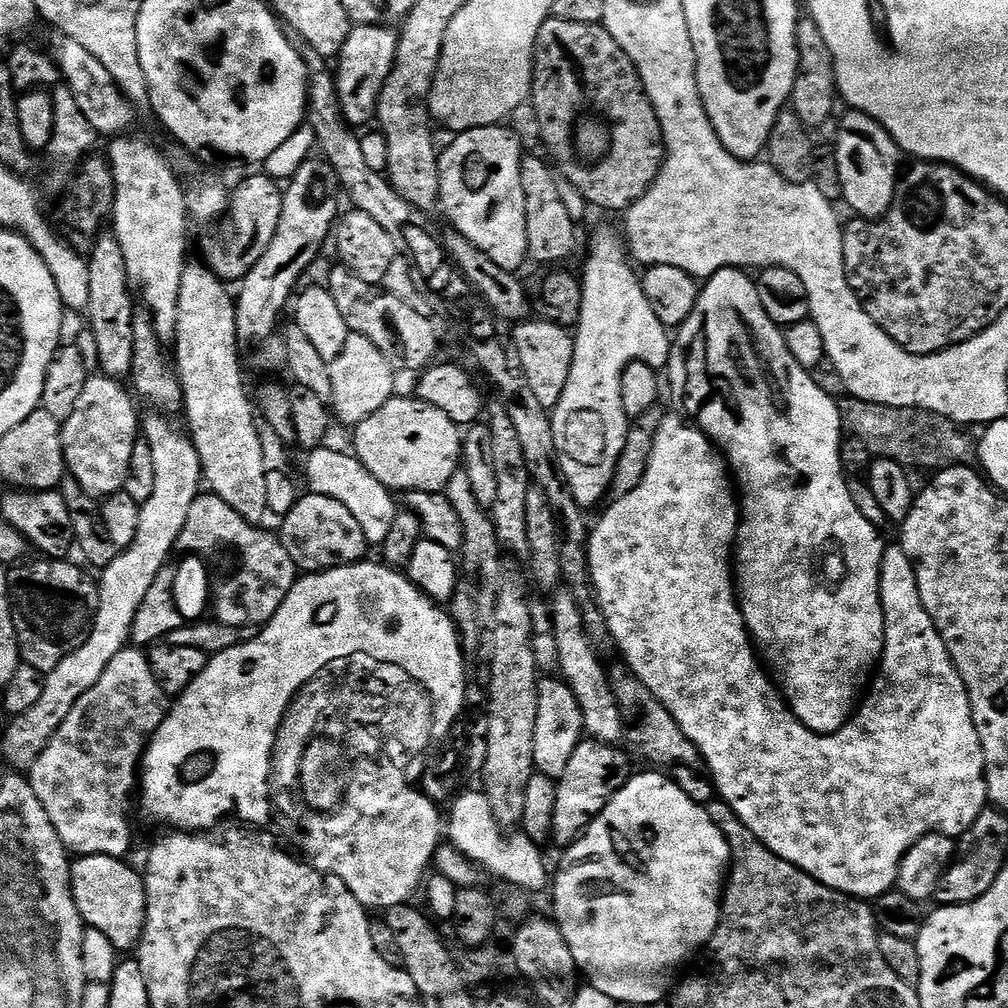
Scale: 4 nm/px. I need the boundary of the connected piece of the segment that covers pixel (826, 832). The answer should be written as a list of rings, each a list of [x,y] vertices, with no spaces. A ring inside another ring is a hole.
[[[665,415],[661,419],[654,434],[646,474],[642,474],[642,480],[638,482],[638,486],[634,486],[634,490],[630,490],[630,494],[615,497],[611,501],[613,504],[601,514],[597,524],[591,525],[588,534],[588,569],[592,575],[592,590],[595,600],[600,603],[602,614],[608,619],[608,633],[612,635],[612,644],[620,647],[620,652],[624,655],[623,663],[630,671],[652,691],[654,698],[658,698],[662,706],[666,706],[666,710],[670,710],[670,714],[674,714],[674,722],[682,726],[682,734],[686,734],[686,738],[690,738],[690,742],[698,746],[703,767],[714,785],[715,795],[732,807],[734,814],[738,814],[738,818],[744,823],[746,830],[754,834],[754,838],[758,838],[774,854],[778,854],[778,858],[798,866],[818,882],[847,896],[875,901],[883,892],[893,891],[900,874],[900,863],[910,846],[914,846],[922,837],[933,834],[953,838],[963,836],[966,830],[970,830],[970,826],[974,826],[978,814],[982,814],[989,803],[988,783],[984,780],[984,751],[980,745],[978,730],[972,721],[966,686],[942,642],[940,631],[934,626],[930,614],[926,614],[926,606],[922,606],[916,568],[912,560],[903,548],[888,546],[884,549],[880,567],[884,652],[880,655],[878,671],[848,723],[837,732],[811,732],[794,715],[773,677],[758,659],[754,641],[744,625],[744,615],[740,612],[738,593],[734,587],[733,564],[736,527],[740,524],[740,505],[730,469],[720,449],[708,436],[689,423],[683,415],[680,416]]]

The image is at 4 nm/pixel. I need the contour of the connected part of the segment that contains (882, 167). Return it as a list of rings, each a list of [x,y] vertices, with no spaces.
[[[855,110],[845,111],[840,120],[840,129],[836,132],[836,172],[840,175],[840,188],[844,191],[844,200],[853,208],[857,217],[874,220],[885,216],[896,196],[896,156],[898,149],[890,134],[874,118]]]

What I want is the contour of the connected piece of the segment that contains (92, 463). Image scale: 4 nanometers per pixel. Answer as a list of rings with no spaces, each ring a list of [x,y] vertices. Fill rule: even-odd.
[[[89,375],[78,398],[78,406],[74,406],[74,414],[62,424],[66,472],[85,496],[103,498],[116,495],[123,489],[130,470],[130,453],[136,445],[142,420],[139,415],[136,417],[137,401],[133,393],[120,384],[123,383],[111,376]]]

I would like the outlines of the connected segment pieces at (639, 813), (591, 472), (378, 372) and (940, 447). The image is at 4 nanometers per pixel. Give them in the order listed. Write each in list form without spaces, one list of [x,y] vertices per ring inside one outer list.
[[[648,770],[652,772],[644,772],[639,776],[639,774],[633,775],[631,778],[625,782],[619,790],[612,795],[612,797],[608,800],[608,805],[599,812],[596,817],[592,819],[591,824],[585,828],[584,832],[580,835],[578,840],[575,840],[572,844],[567,845],[564,857],[560,860],[560,869],[555,869],[554,872],[554,883],[550,888],[550,895],[552,894],[552,908],[556,913],[554,913],[554,919],[556,921],[556,925],[560,927],[562,930],[562,938],[566,938],[566,946],[570,946],[570,954],[574,954],[574,962],[576,963],[577,969],[581,973],[584,972],[588,975],[586,978],[587,983],[602,991],[603,994],[609,996],[610,999],[615,1000],[617,1005],[624,1006],[624,1004],[644,1004],[644,1006],[650,1006],[654,1002],[658,1002],[659,1000],[663,1000],[665,996],[668,995],[670,989],[673,987],[674,979],[672,980],[672,975],[675,974],[676,971],[679,970],[680,967],[683,966],[684,963],[687,962],[688,959],[691,958],[692,955],[699,953],[701,949],[703,949],[704,945],[707,944],[708,939],[712,937],[714,934],[714,930],[717,926],[720,925],[720,901],[724,894],[724,886],[726,883],[726,877],[728,875],[729,867],[732,863],[732,855],[730,854],[730,846],[726,842],[726,838],[722,834],[722,830],[720,826],[716,824],[708,813],[707,807],[703,804],[699,804],[698,802],[690,802],[689,796],[685,794],[684,791],[678,790],[678,786],[674,781],[672,781],[671,775],[662,773],[660,770]]]
[[[604,228],[592,240],[592,253],[584,264],[584,276],[580,280],[582,314],[574,325],[574,362],[570,366],[570,376],[566,378],[562,396],[550,412],[560,473],[564,475],[564,481],[568,483],[580,507],[585,510],[591,510],[604,495],[609,495],[612,478],[616,475],[616,463],[626,442],[630,427],[630,417],[622,410],[622,374],[626,366],[642,362],[657,370],[664,370],[672,353],[673,337],[669,329],[658,322],[650,302],[646,302],[641,277],[638,272],[636,276],[637,269],[630,263],[625,241],[621,233],[616,232]]]
[[[349,334],[346,346],[342,346],[342,354],[338,354],[338,358],[334,358],[330,365],[333,386],[330,408],[339,423],[341,420],[344,424],[355,426],[366,422],[366,418],[370,418],[374,410],[382,410],[382,406],[386,406],[386,402],[393,399],[397,369],[385,358],[382,350],[378,350],[371,335]]]
[[[845,395],[843,399],[839,401],[843,427],[851,435],[866,442],[873,457],[890,458],[909,470],[915,468],[939,470],[973,463],[974,440],[966,436],[965,429],[950,418],[942,418],[921,408],[882,406],[860,400],[857,396]]]

